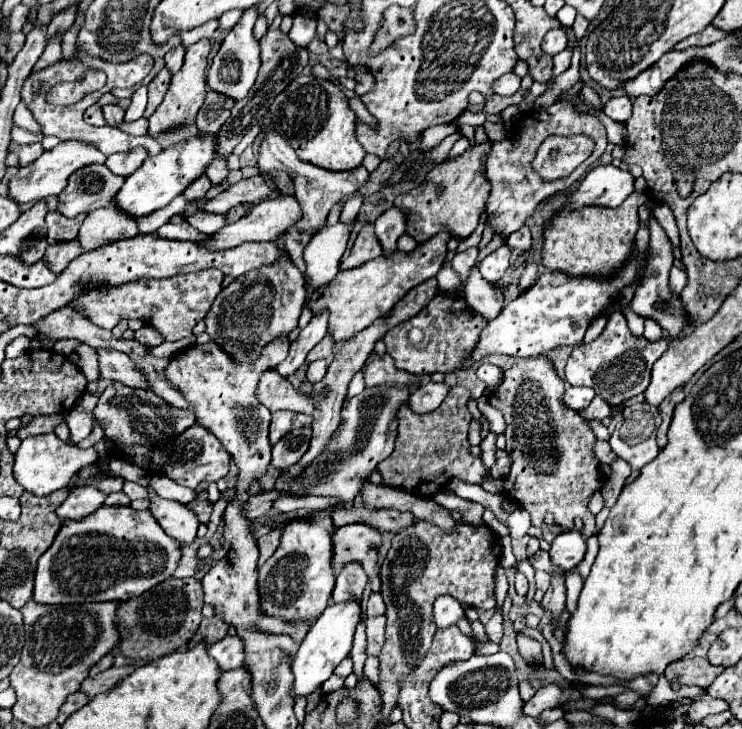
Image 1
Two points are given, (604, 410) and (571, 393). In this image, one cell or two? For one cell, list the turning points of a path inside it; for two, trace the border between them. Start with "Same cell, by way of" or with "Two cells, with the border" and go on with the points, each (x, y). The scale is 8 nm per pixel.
Two cells, with the border (580, 412), (586, 409), (586, 407), (588, 407), (588, 405), (592, 402), (592, 399), (594, 399), (594, 397), (597, 394)

